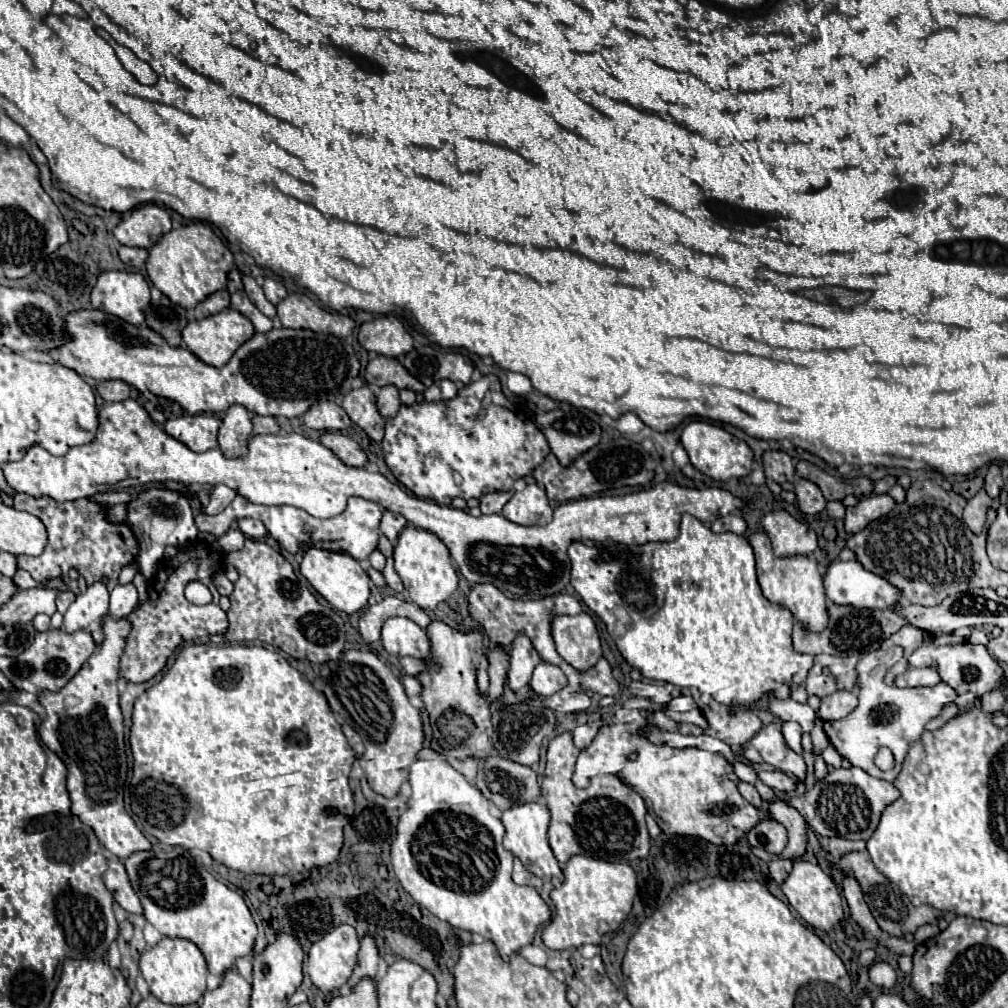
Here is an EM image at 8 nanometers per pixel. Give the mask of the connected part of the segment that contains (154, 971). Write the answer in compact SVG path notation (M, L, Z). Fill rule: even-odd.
M162 937L158 945L142 953L140 971L150 985L150 993L168 1005L198 1003L206 991L206 975L208 975L206 959L202 951L188 939Z

